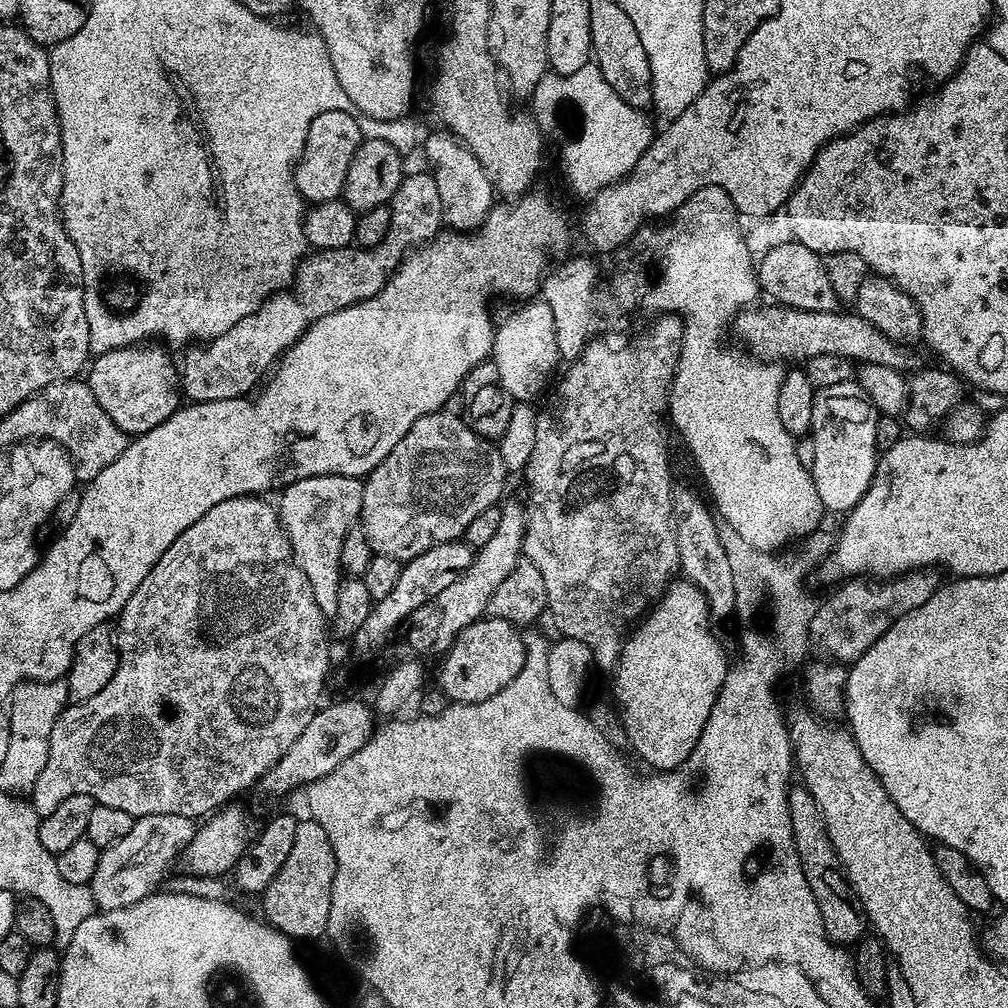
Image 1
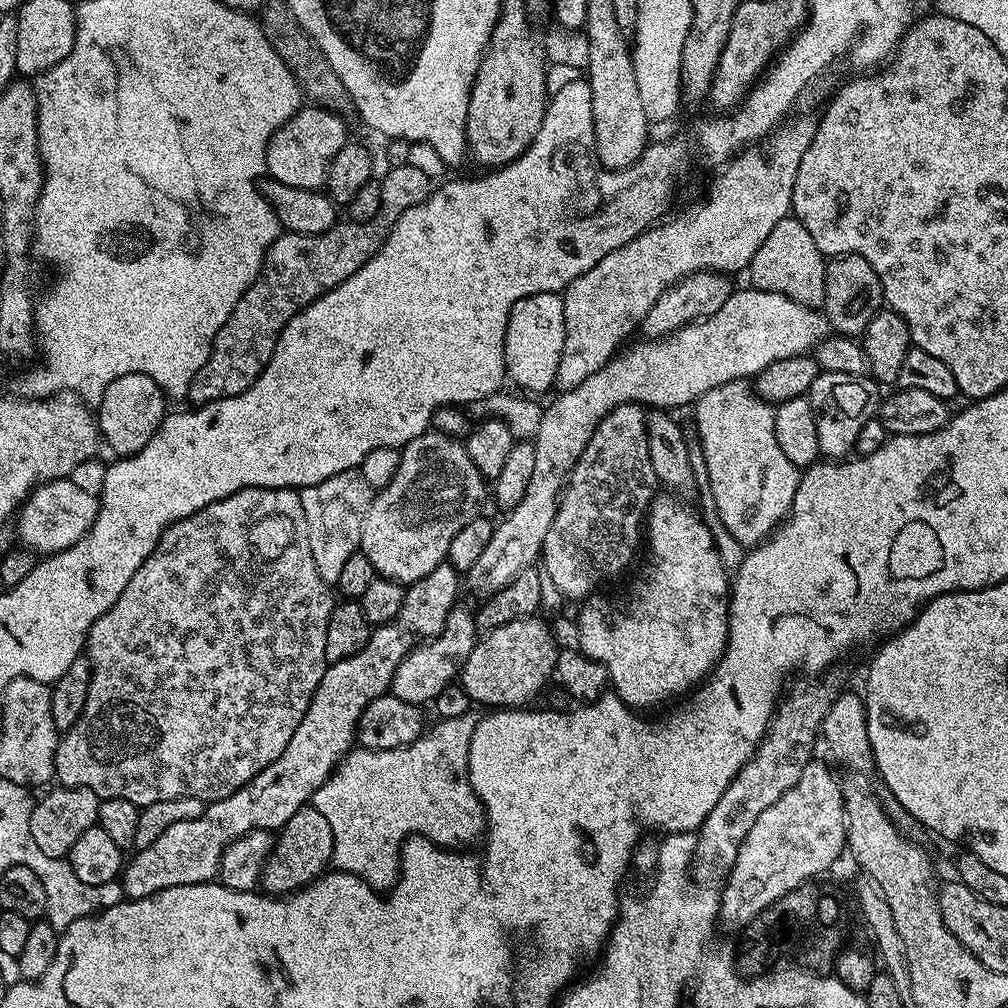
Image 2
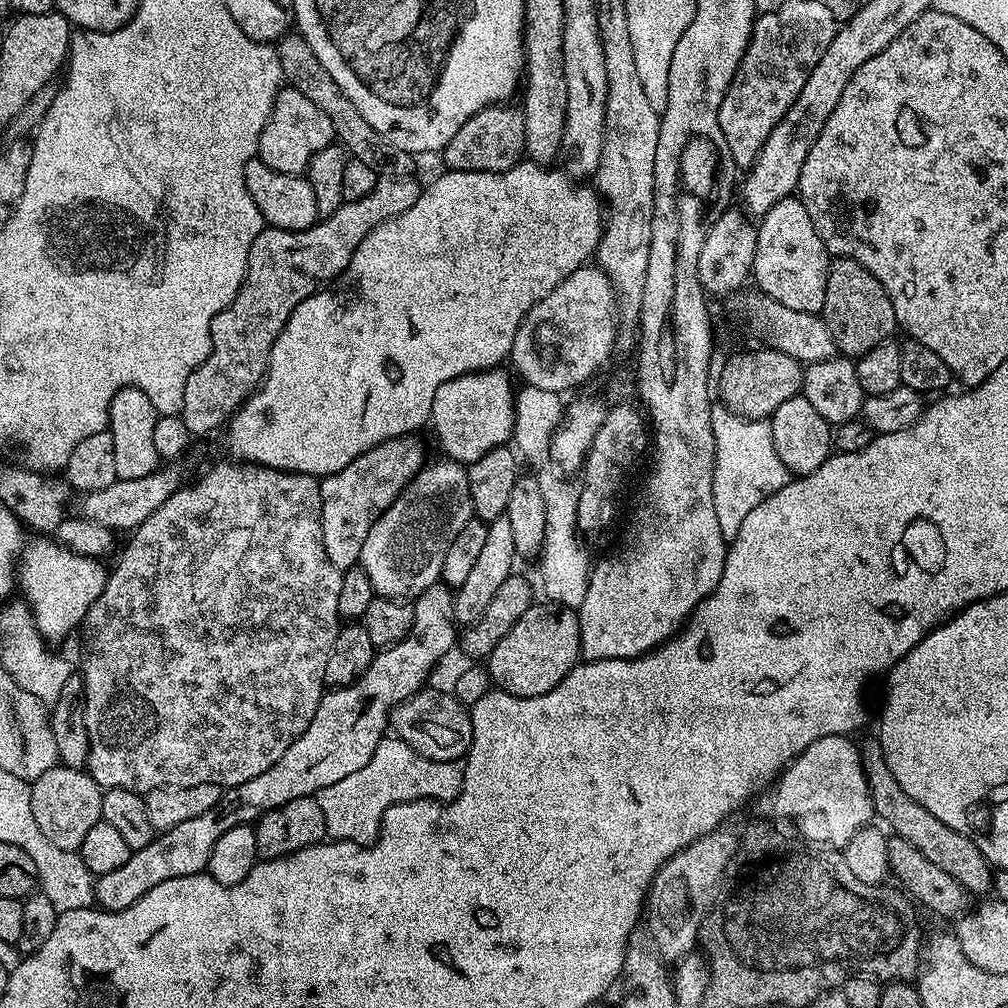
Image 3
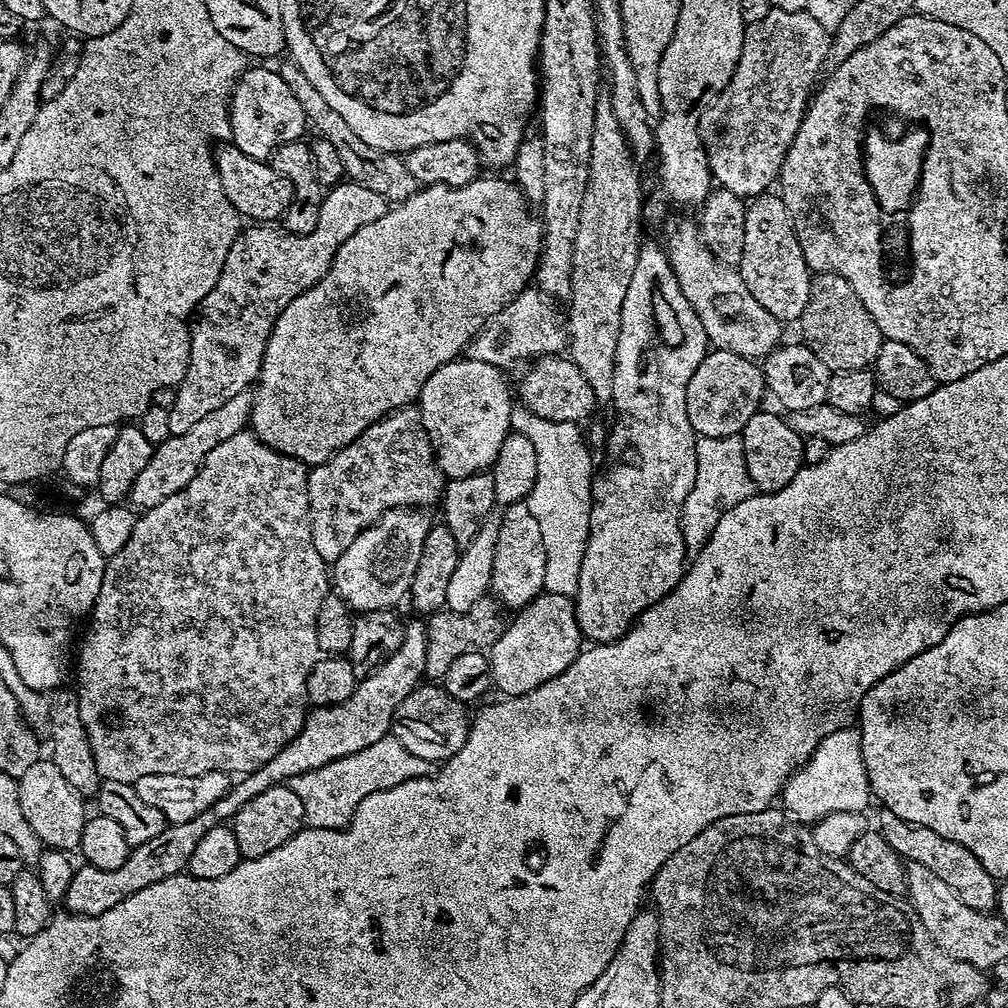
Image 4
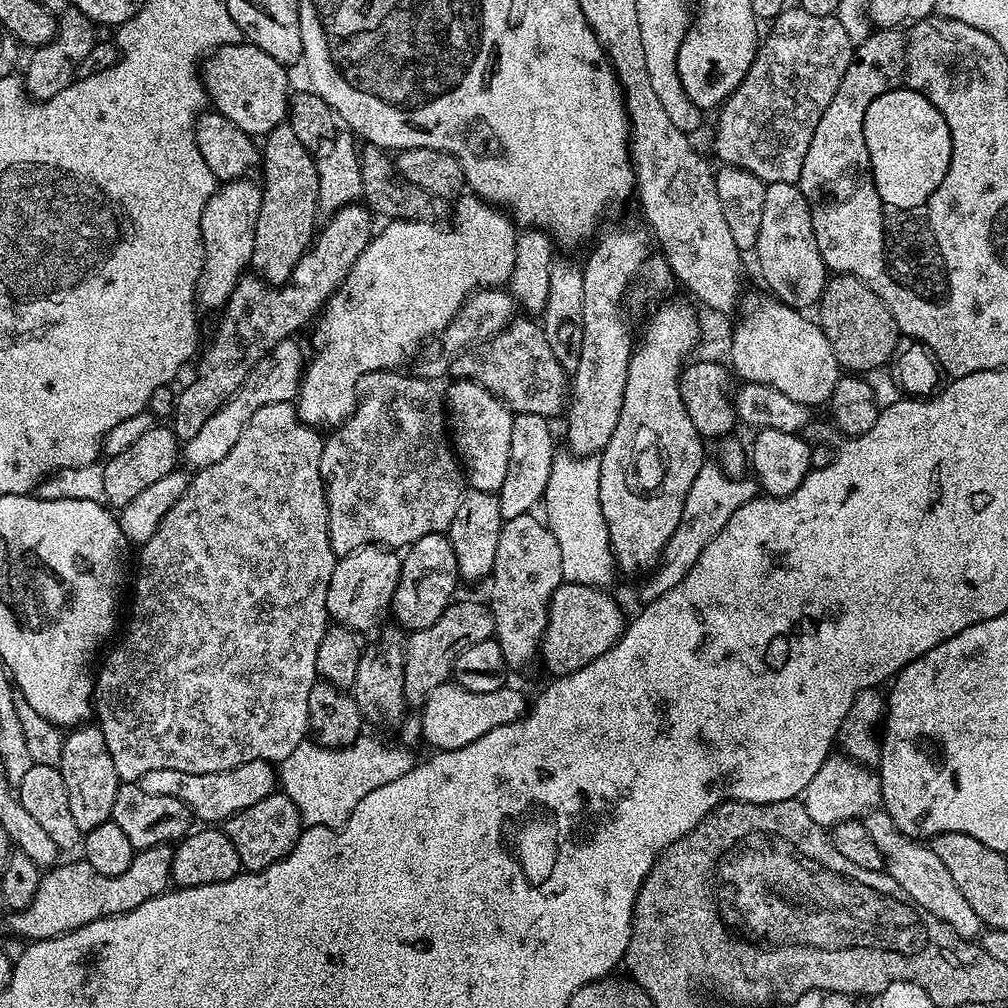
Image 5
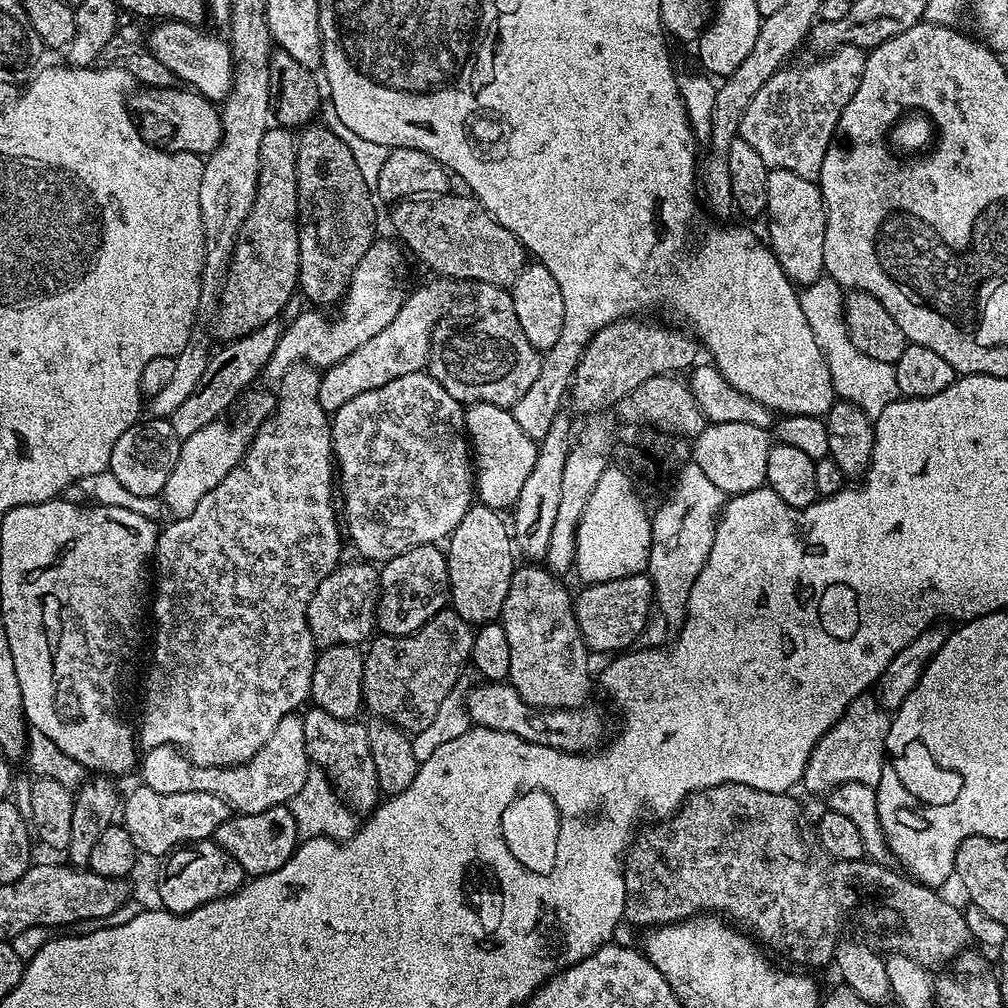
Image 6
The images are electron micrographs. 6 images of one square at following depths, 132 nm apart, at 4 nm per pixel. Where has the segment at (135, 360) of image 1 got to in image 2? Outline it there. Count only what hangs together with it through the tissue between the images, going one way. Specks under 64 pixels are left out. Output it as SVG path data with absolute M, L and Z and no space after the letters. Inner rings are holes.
M122 374L122 378L114 378L110 386L106 386L106 394L98 405L98 427L105 445L109 444L117 453L117 457L132 456L158 430L166 415L166 397L164 391L146 374Z

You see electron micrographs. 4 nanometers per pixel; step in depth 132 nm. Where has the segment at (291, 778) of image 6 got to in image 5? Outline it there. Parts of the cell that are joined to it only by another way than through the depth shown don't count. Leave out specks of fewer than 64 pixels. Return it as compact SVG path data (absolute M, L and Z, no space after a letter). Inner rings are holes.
M251 760L231 768L228 772L210 774L186 774L182 770L150 770L138 781L146 794L158 794L166 798L178 798L200 822L223 822L235 812L262 802L270 793L277 791L278 772L267 760Z

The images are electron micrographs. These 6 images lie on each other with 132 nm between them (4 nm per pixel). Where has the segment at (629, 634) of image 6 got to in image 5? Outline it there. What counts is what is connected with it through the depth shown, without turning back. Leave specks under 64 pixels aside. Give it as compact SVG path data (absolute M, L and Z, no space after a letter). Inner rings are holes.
M561 582L554 590L552 600L548 604L548 625L544 631L544 639L538 649L539 655L544 656L544 664L550 671L556 672L557 677L568 676L586 666L594 658L606 654L610 646L614 646L626 627L626 615L620 609L620 604L612 596L604 593L605 589L590 584L569 584Z

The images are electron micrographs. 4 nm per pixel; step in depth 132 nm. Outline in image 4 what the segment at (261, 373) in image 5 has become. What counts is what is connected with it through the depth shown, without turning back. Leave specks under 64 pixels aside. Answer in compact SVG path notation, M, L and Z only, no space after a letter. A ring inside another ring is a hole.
M248 392L234 394L230 402L222 402L218 410L206 414L206 418L198 418L198 422L194 422L194 426L186 430L186 434L169 435L168 440L162 441L161 444L157 443L150 462L146 464L146 470L142 470L135 486L132 487L131 507L147 510L158 506L158 502L170 498L170 494L178 494L178 490L182 490L182 486L186 486L190 478L198 474L198 470L204 465L206 454L210 454L210 450L214 450L218 442L226 442L226 438L234 438L234 434L249 427L250 417L254 411L254 400L250 397Z

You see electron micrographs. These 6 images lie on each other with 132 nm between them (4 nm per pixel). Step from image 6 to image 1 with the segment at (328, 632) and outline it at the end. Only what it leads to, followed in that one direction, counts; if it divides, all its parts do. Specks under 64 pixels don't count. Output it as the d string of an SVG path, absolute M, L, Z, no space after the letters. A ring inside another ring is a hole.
M448 411L418 418L363 481L358 524L377 556L407 562L442 542L461 539L466 526L482 510L497 507L505 495L506 469L499 447L476 436L457 413Z

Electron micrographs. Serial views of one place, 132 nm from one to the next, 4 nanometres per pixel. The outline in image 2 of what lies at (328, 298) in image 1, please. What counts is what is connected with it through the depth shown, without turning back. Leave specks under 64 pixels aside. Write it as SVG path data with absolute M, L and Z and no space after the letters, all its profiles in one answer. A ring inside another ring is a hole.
M416 162L389 167L387 171L380 184L380 209L373 220L365 224L337 222L330 230L309 236L284 232L268 247L259 276L241 294L238 306L233 308L222 330L218 330L206 366L202 366L202 370L194 374L194 382L190 382L187 399L193 400L193 405L213 404L216 400L245 392L270 362L286 322L319 296L346 282L350 274L383 246L398 218L427 198L430 191L428 176Z

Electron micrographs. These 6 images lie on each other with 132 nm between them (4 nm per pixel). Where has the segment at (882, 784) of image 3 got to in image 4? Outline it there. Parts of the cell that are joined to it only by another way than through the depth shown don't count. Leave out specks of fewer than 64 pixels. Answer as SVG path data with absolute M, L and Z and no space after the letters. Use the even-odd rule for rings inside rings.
M889 810L883 814L885 815L884 821L878 824L878 831L886 838L886 842L890 842L892 849L901 858L910 862L917 860L924 866L930 866L930 870L934 870L934 874L938 874L938 878L942 878L942 882L949 884L960 895L962 902L966 902L966 906L979 912L989 913L997 907L997 877L988 872L979 858L970 850L966 850L966 846L962 846L950 838L942 838L942 834L921 824L911 824Z

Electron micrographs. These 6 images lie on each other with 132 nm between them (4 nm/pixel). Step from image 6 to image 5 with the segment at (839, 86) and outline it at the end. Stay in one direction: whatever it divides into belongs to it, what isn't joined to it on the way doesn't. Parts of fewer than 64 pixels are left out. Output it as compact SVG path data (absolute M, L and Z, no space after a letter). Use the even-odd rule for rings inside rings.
M797 6L785 7L771 21L768 37L756 49L756 57L742 82L720 105L716 120L716 156L721 165L741 168L754 174L765 184L786 182L796 184L802 174L802 162L806 162L806 150L810 150L810 138L818 126L818 118L826 114L830 98L838 94L842 78L852 61L852 46L845 27L836 15L818 17Z

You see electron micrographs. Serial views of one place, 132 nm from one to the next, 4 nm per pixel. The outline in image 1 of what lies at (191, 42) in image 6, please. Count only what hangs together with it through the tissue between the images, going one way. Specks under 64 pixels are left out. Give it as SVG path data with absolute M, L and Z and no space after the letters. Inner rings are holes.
M330 110L326 114L318 114L318 118L310 122L306 146L294 170L294 182L305 201L321 204L341 199L346 182L346 170L350 170L350 158L354 158L361 139L362 124L353 113Z

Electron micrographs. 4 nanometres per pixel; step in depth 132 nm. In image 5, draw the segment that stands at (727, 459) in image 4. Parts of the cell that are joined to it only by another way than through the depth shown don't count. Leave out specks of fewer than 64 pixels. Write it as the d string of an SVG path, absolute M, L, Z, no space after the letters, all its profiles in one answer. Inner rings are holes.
M704 463L702 470L698 470L698 478L694 478L694 486L690 486L690 494L686 494L678 530L670 534L670 542L666 542L658 563L647 573L648 581L640 588L641 601L656 600L662 594L666 594L666 590L674 590L674 586L678 586L678 582L686 578L690 566L698 562L698 554L702 554L702 550L706 550L708 543L720 533L722 526L730 522L734 510L756 499L757 485L751 479L746 479L729 476L719 463Z

